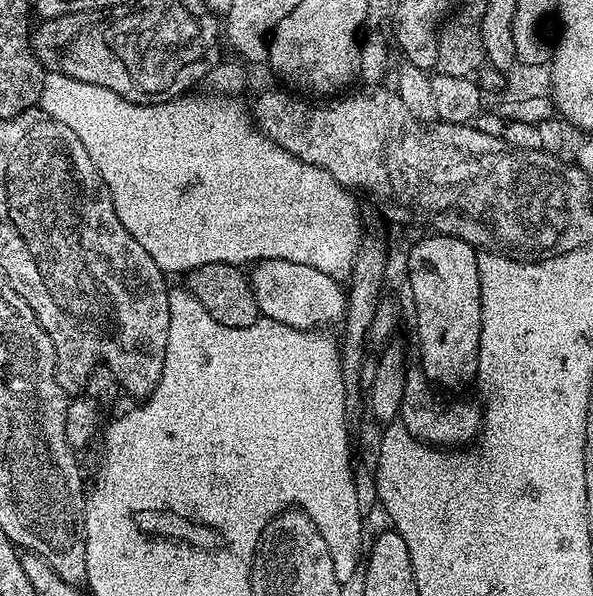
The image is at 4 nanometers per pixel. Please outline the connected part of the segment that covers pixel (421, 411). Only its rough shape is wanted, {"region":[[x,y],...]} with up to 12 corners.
{"region":[[406,374],[399,423],[445,450],[479,437],[479,403],[436,396]]}

